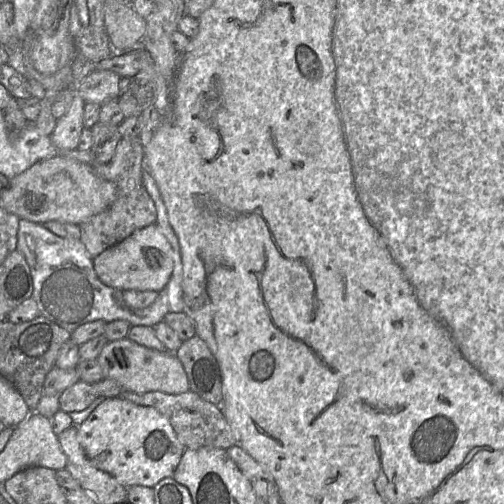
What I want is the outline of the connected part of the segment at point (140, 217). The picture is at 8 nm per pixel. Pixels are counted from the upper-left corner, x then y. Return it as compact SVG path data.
M122 138L108 163L112 180L117 189L116 199L104 211L79 224L80 240L92 258L107 248L121 242L134 231L151 224L157 224L157 212L154 201L149 196L142 180L143 147L139 138Z

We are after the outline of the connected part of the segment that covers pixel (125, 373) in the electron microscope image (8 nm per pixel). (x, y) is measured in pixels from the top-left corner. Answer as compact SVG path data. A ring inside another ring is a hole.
M123 338L108 342L101 349L97 361L102 368L104 379L115 381L123 391L181 394L190 390L184 367L174 352L154 350Z

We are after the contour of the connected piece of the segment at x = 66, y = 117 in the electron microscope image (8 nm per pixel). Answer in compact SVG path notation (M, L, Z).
M75 95L68 111L57 120L50 139L59 151L77 149L84 129L83 112L86 102L80 95Z

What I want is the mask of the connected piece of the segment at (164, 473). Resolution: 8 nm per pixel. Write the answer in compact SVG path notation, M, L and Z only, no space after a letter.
M121 397L106 398L78 426L77 437L85 455L99 470L102 470L126 488L134 485L154 487L166 477L173 477L185 446L178 440L177 435L164 415L151 406L137 405Z

